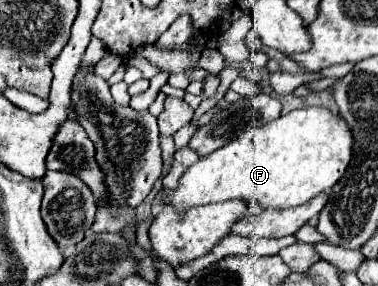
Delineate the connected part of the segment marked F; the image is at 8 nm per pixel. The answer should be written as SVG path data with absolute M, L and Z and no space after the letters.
M318 106L302 108L286 116L280 116L274 122L250 128L238 140L232 140L230 144L218 148L208 156L202 156L180 176L178 188L164 198L164 204L170 204L178 214L184 214L188 208L194 206L206 206L226 200L244 200L250 208L258 206L260 210L268 208L284 210L306 204L320 192L328 192L346 172L350 158L352 158L352 132L344 124L344 120L338 114L328 112L326 108Z

